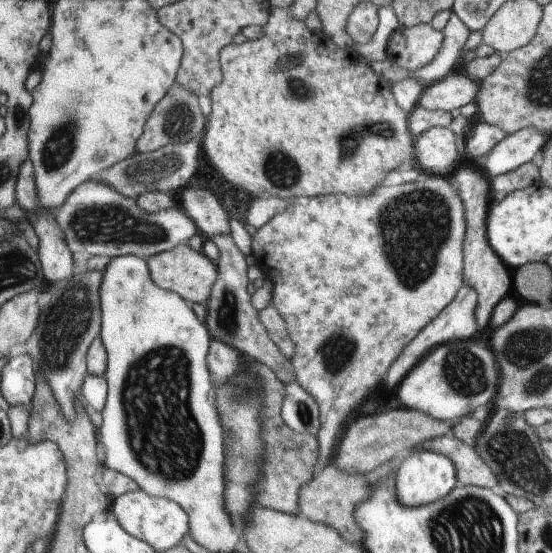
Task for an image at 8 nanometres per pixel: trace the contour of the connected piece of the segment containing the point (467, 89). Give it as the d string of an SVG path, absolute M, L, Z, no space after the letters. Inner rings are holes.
M467 74L446 75L438 82L427 86L421 94L417 105L426 110L453 111L465 103L474 101L478 93L479 81L475 81Z

